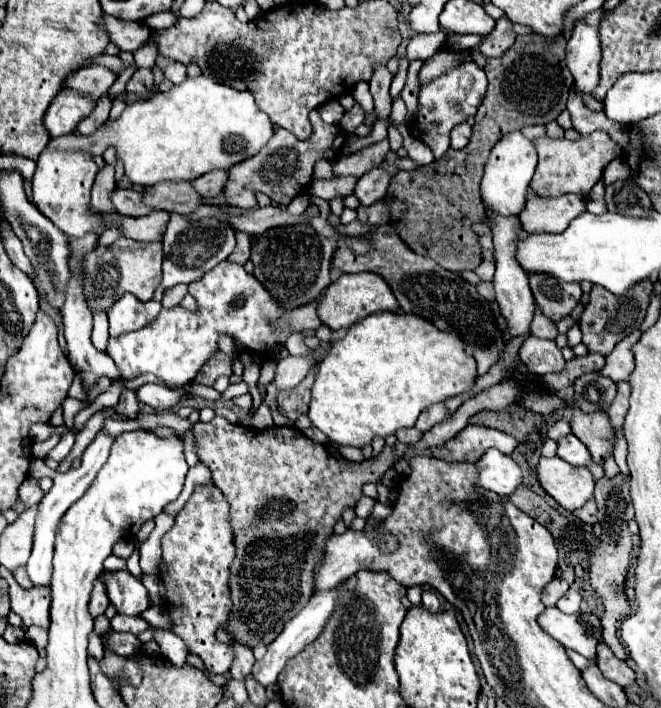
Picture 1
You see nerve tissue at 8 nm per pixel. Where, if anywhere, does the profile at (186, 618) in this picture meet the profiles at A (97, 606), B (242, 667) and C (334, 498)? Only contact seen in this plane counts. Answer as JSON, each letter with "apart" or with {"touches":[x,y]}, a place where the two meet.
{"A":"apart","B":{"touches":[233,656]},"C":{"touches":[234,548]}}

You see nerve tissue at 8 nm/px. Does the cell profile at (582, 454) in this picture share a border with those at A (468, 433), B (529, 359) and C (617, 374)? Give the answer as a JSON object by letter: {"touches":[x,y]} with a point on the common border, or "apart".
{"A":"apart","B":"apart","C":"apart"}

